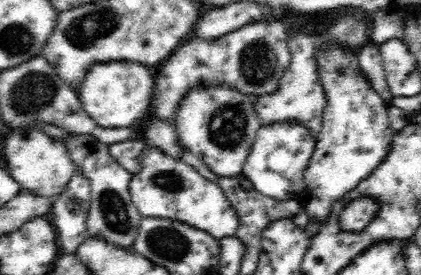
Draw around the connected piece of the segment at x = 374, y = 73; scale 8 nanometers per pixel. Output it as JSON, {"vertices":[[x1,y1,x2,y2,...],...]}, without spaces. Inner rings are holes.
{"vertices":[[376,43,362,47,358,52,359,66,363,69,371,86,386,104,394,98,385,80,384,64]]}

